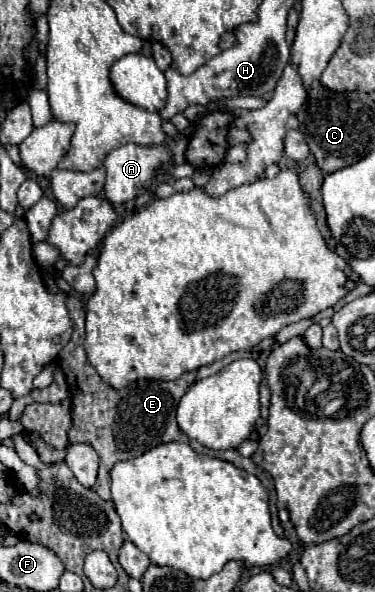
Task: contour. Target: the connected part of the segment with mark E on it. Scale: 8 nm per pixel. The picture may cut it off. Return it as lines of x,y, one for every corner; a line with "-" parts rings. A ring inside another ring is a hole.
68,302
70,320
74,324
74,334
70,342
62,348
56,362
60,370
64,370
68,388
70,388
70,400
72,400
72,426
68,428
68,444
62,450
56,450
54,446
48,446
40,434
32,434
28,430
22,432
24,440
38,452
42,462
60,462
64,460
66,452
74,444
90,444
98,456
100,456
100,468
98,468
98,482
94,486
94,492
110,500
110,470
116,462
128,460
134,456
140,456
142,452
164,444
172,440
180,440
180,430
176,424
176,406
180,398
186,394
186,390
196,382
196,372
186,372
178,380
138,380
126,388
112,388
106,384
100,374
94,370
94,366
86,358
84,350
84,310
78,302

